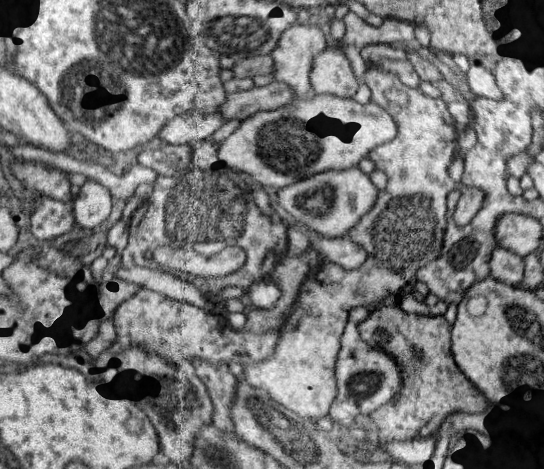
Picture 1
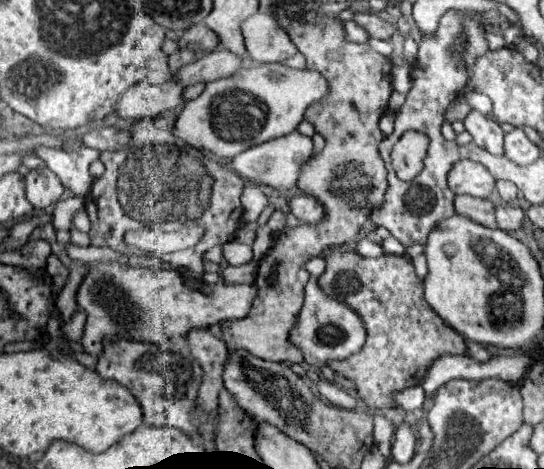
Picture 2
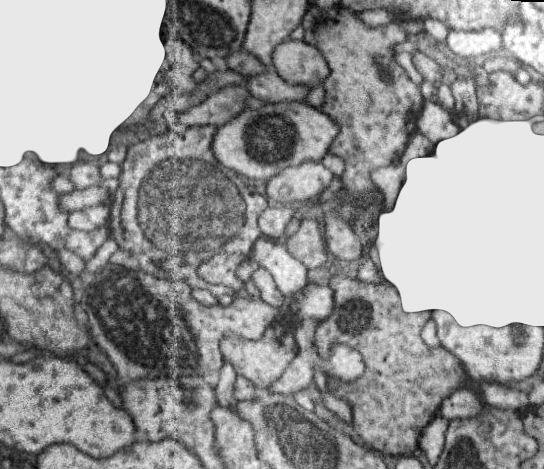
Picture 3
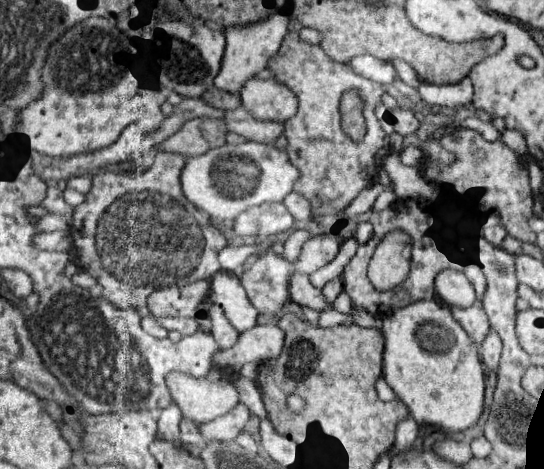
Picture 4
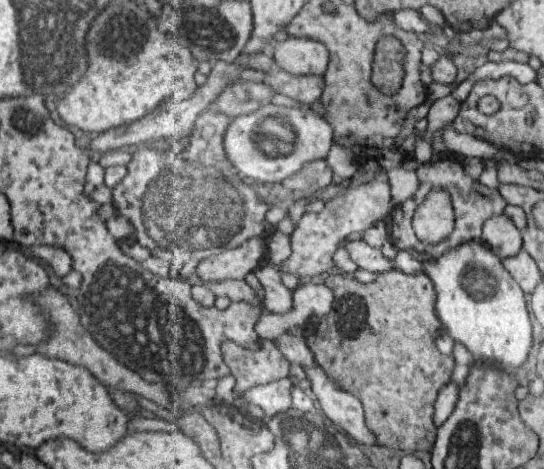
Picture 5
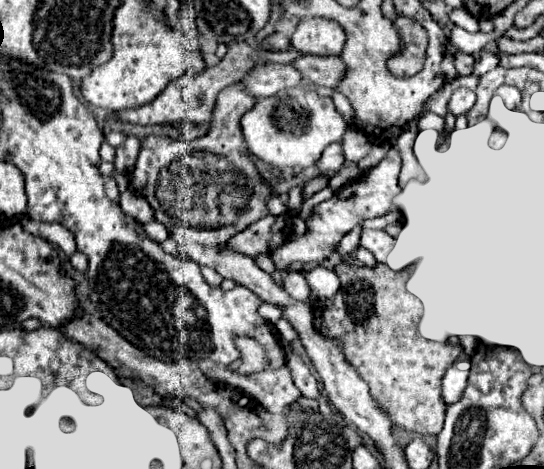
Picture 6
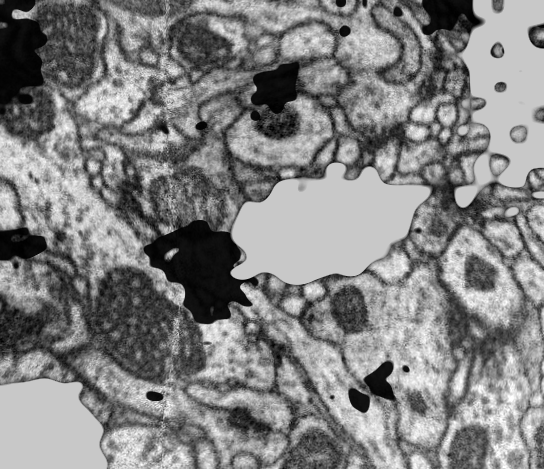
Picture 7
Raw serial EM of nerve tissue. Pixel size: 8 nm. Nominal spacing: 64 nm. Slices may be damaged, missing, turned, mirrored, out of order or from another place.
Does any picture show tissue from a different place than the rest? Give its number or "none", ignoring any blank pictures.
none

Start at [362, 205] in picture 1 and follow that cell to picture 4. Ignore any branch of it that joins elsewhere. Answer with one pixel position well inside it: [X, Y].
[270, 219]

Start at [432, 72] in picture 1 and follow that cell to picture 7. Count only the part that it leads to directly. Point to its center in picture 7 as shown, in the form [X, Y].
[455, 80]

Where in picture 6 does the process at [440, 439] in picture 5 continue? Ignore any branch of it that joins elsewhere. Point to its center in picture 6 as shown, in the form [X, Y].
[488, 429]

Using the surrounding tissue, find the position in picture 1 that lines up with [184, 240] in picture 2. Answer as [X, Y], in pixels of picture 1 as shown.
[213, 269]

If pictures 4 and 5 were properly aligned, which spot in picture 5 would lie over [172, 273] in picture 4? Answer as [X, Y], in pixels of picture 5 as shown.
[216, 239]

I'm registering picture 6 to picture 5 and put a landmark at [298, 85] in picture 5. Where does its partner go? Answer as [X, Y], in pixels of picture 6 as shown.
[312, 69]

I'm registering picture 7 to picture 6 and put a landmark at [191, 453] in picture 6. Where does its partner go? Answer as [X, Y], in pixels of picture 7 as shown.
[177, 468]

